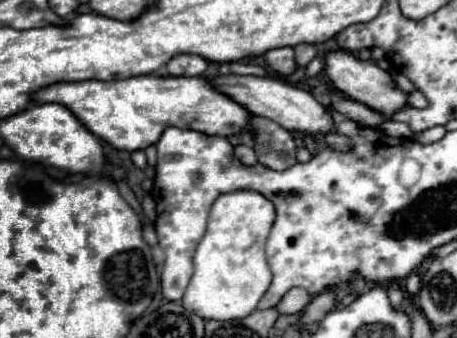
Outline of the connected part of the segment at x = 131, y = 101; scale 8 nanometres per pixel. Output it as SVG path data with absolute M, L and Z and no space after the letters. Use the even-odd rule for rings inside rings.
M131 76L123 80L83 80L83 82L57 82L37 90L31 96L33 104L57 102L67 106L97 138L109 142L119 150L143 150L155 144L165 128L191 128L205 134L229 136L245 130L247 110L233 106L229 98L221 98L217 90L209 90L201 76Z

